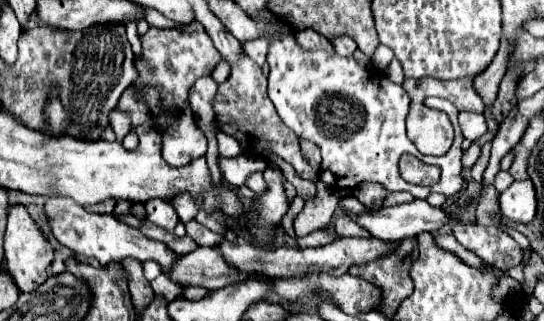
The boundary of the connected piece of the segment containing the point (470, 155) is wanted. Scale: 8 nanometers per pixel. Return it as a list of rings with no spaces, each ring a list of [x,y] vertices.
[[[472,144],[468,150],[464,150],[464,154],[462,154],[462,168],[470,168],[476,160],[478,160],[478,156],[480,156],[480,146],[476,146],[476,144]]]

